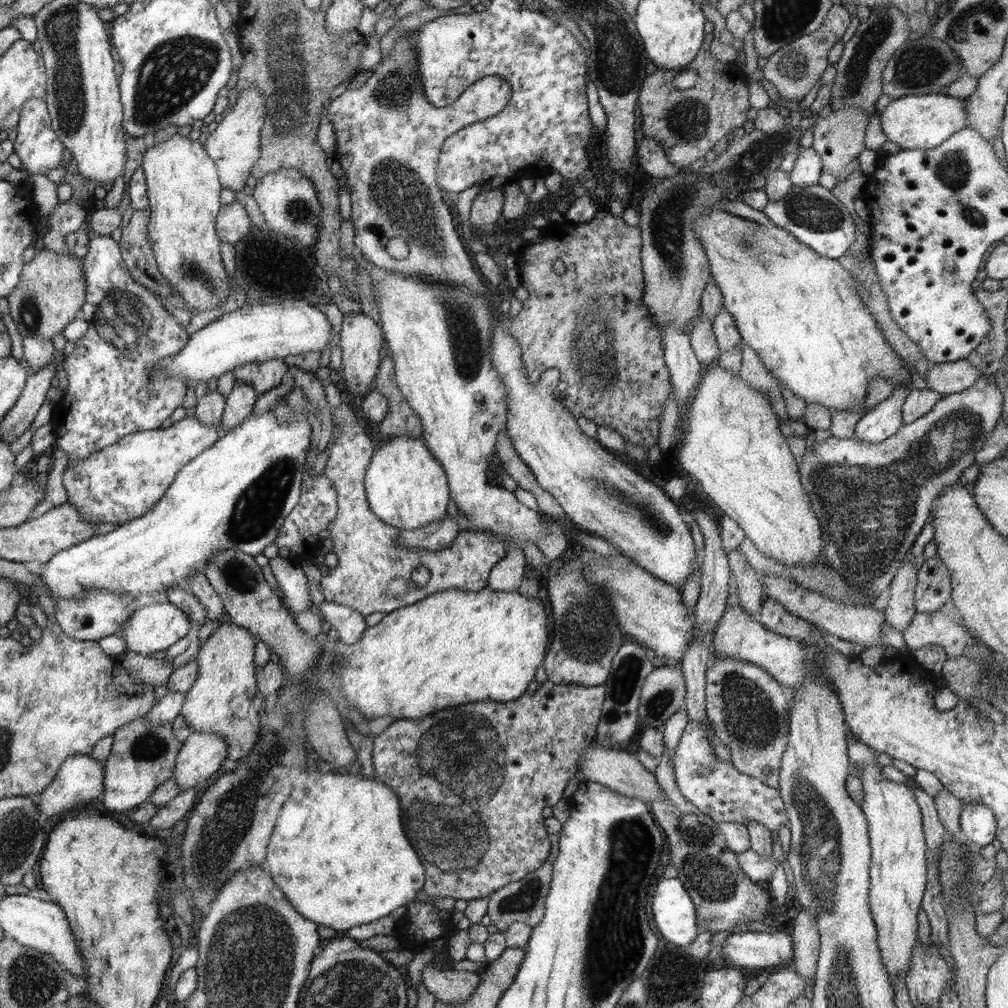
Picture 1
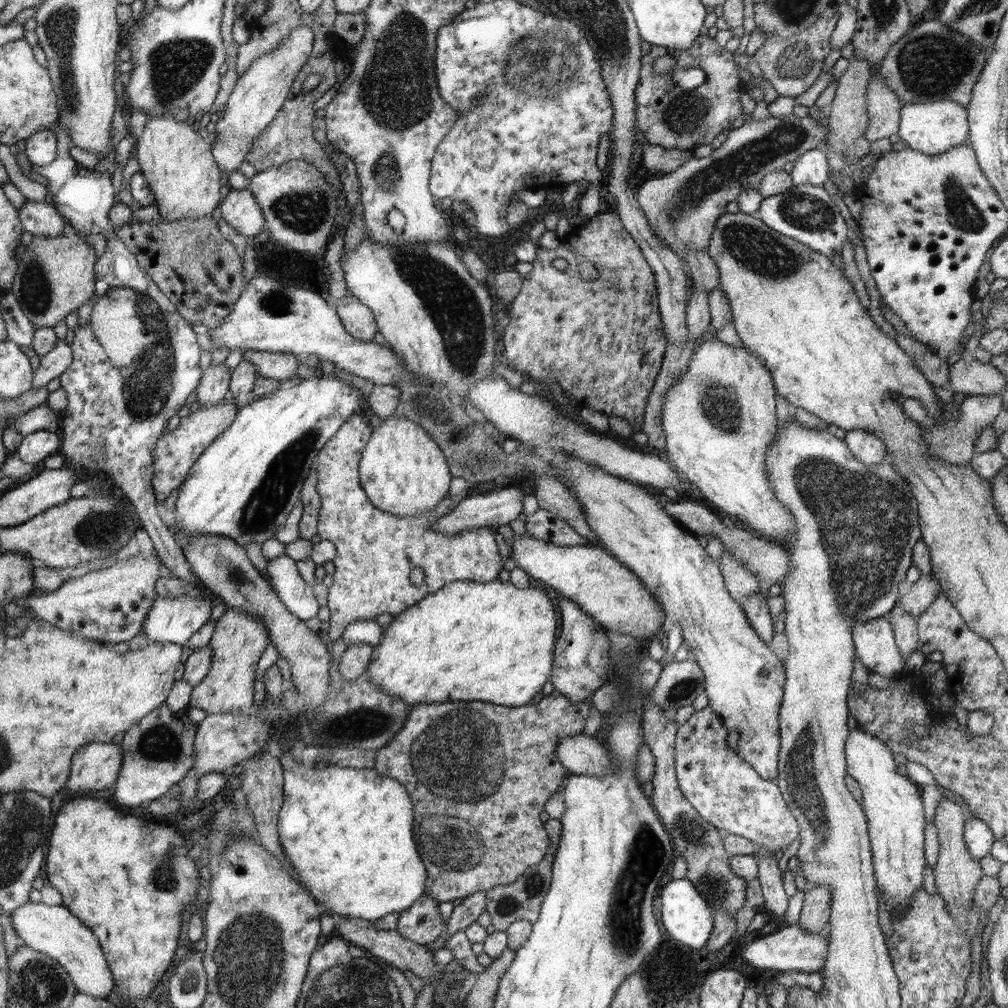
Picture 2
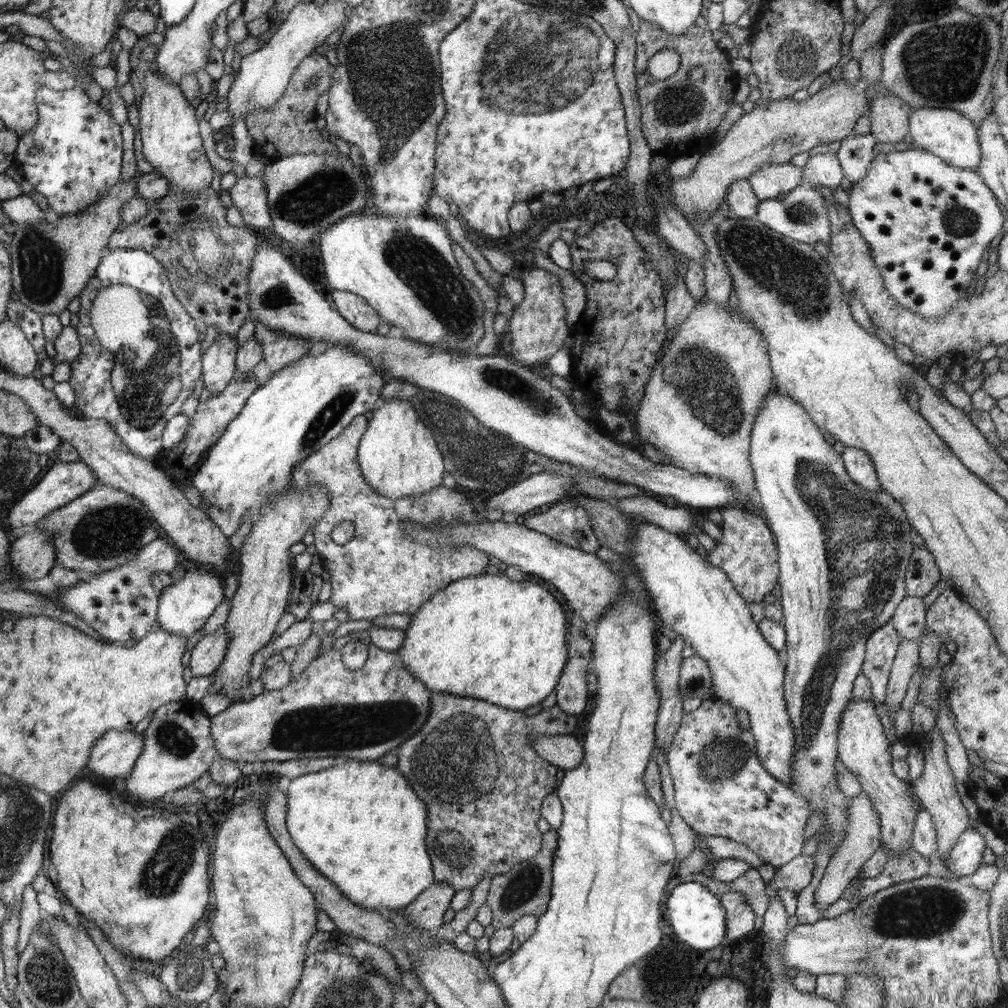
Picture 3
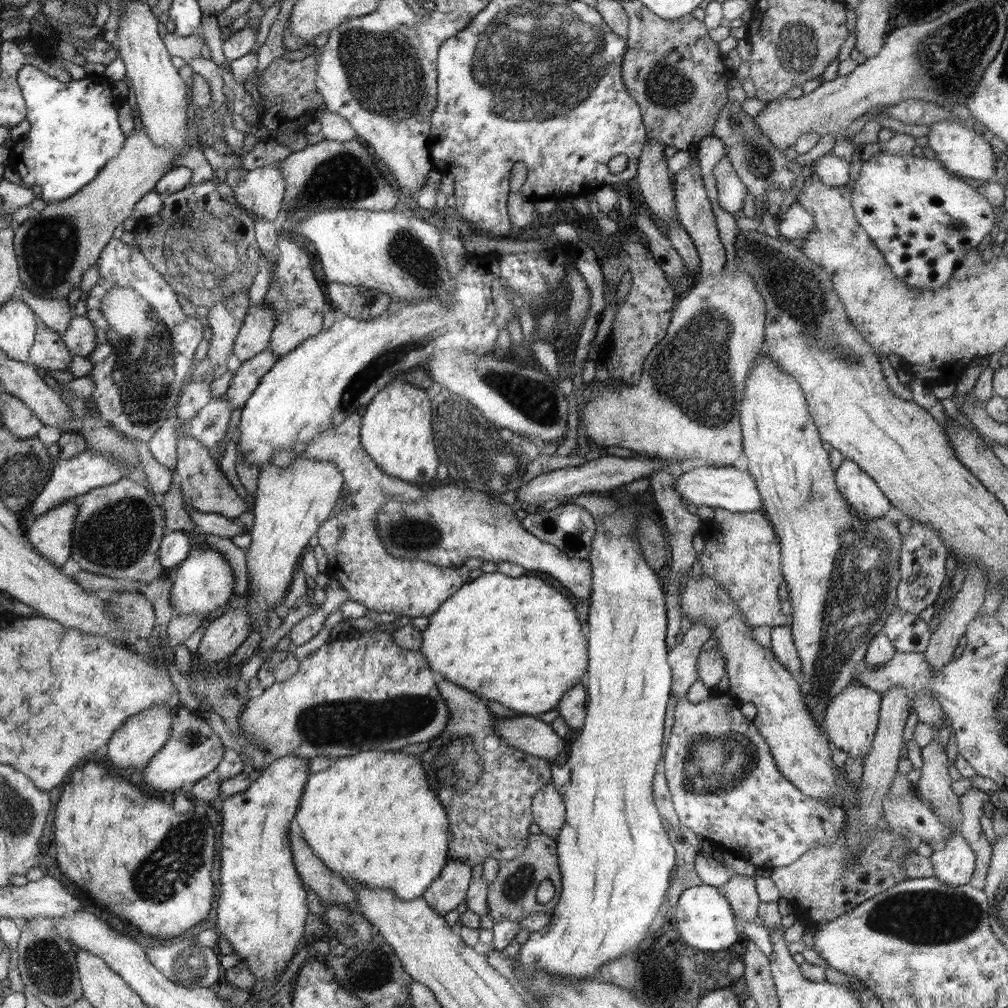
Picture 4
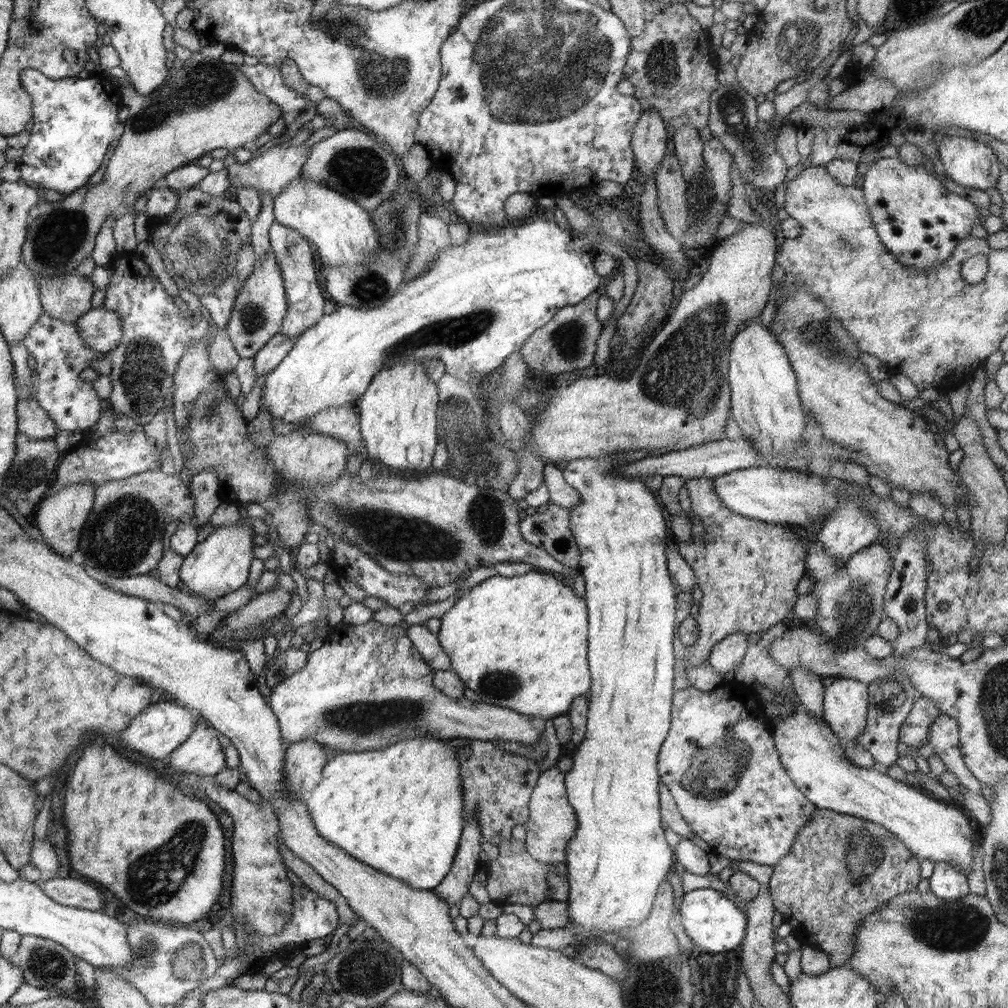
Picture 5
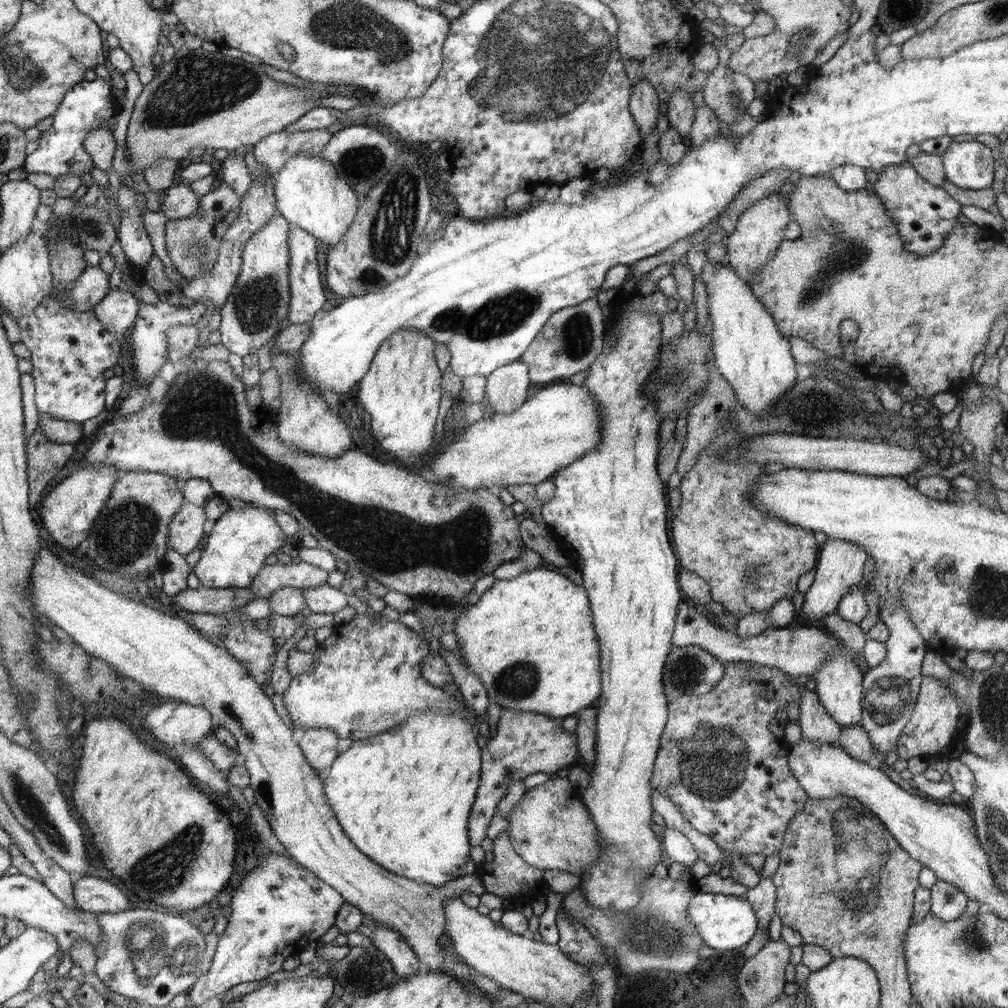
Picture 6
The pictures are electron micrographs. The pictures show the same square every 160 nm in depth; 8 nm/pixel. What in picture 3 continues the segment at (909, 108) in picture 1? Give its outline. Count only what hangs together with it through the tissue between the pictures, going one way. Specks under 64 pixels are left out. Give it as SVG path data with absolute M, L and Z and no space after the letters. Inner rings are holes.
M917 107L911 109L908 130L918 149L940 157L958 168L977 170L980 164L980 143L977 125L954 109Z

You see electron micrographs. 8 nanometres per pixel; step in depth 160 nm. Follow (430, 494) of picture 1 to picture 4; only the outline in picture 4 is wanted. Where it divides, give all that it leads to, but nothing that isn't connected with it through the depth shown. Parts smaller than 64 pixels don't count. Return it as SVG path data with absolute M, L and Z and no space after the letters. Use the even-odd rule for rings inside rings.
M400 375L384 390L376 394L375 398L361 411L363 417L362 443L367 453L383 468L388 475L412 485L420 482L430 482L436 476L438 468L438 454L434 444L432 430L432 402L428 398L428 390L416 387L404 380Z

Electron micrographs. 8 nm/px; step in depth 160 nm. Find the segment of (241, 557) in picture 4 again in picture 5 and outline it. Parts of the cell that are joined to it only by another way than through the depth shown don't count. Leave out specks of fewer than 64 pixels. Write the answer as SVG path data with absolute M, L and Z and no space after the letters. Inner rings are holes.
M202 470L191 478L191 489L195 492L194 519L201 529L209 522L211 514L224 500L219 494L218 476L214 470Z

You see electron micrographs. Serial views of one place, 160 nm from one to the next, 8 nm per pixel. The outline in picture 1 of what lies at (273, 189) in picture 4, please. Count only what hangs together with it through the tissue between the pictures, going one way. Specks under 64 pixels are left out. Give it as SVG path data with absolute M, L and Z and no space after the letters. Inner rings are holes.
M235 200L220 210L219 220L215 222L215 226L222 242L234 244L250 232L250 226L254 226L254 222L251 221L246 206Z

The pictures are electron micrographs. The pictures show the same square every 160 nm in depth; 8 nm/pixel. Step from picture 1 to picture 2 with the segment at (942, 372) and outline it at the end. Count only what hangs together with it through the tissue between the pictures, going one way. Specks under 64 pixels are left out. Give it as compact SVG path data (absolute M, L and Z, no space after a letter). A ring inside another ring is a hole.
M977 304L973 313L975 331L967 343L963 346L960 360L950 370L950 386L954 393L967 395L988 396L1001 394L1007 385L1006 378L1000 370L997 370L990 363L982 363L972 356L972 350L980 345L982 332L984 330L984 317L981 308Z

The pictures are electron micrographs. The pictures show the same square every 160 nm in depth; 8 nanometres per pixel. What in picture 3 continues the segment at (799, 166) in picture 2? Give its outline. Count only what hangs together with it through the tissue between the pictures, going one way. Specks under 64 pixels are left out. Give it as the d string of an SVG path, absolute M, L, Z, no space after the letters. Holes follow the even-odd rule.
M827 152L811 156L802 169L804 183L820 184L826 188L835 189L840 186L844 171L834 152Z

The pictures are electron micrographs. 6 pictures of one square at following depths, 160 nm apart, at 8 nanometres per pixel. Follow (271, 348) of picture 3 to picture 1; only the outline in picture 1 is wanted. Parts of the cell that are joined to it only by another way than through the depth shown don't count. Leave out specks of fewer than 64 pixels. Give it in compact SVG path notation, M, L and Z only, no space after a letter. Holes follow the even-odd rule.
M282 359L246 363L234 369L234 379L236 382L250 383L262 395L267 390L280 386L288 370L289 366Z

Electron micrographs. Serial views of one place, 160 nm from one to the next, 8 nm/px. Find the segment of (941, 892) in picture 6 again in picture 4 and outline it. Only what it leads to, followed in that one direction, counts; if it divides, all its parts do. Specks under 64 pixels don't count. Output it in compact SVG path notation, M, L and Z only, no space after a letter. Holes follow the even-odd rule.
M958 833L952 837L952 840L948 840L941 850L934 850L930 860L933 862L933 876L948 886L969 884L975 871L976 856L974 856L970 844Z

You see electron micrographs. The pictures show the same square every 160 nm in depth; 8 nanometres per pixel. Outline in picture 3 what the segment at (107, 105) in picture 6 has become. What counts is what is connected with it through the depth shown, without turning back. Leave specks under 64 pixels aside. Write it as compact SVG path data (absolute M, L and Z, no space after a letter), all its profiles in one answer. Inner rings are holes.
M41 86L37 103L39 122L30 133L19 138L14 164L22 168L24 178L48 199L56 214L78 214L100 201L121 180L122 130L78 86L70 90Z

